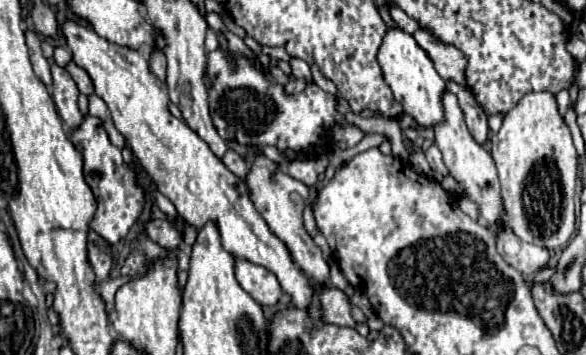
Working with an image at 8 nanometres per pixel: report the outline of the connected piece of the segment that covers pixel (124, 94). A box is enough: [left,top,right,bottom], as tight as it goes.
[63,20,357,328]

